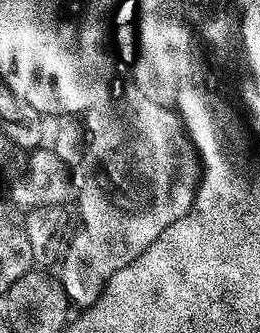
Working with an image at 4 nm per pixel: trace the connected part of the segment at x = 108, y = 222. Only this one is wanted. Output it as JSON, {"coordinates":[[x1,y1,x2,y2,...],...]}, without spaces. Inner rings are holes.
{"coordinates":[[144,97,138,98,138,100,138,103,133,103,130,107,123,108,122,111,105,111,106,109,101,109,92,116,94,119,89,123,89,131,87,127,81,154,75,160,77,168,74,171,72,168,71,171,71,191,72,194,77,194,77,215,81,218,81,228,78,231,76,228,68,236,63,254,59,259,61,268,58,269,55,275,59,280,61,290,65,292,65,298,74,308,77,306,77,309,90,307,101,296,101,291,107,285,107,281,111,281,111,277,115,273,119,273,119,269,123,269,123,265,131,265,131,261,135,261,135,257,139,257,139,253,143,253,143,249,147,249,147,245,151,245,151,241,155,241,155,237,159,237,159,233,163,233,163,229,175,225,175,221,179,221,193,208,193,202,197,197,197,187,201,184,203,172,201,156,197,154,197,148,190,138,186,128,186,120,172,106,162,105,160,102]]}

